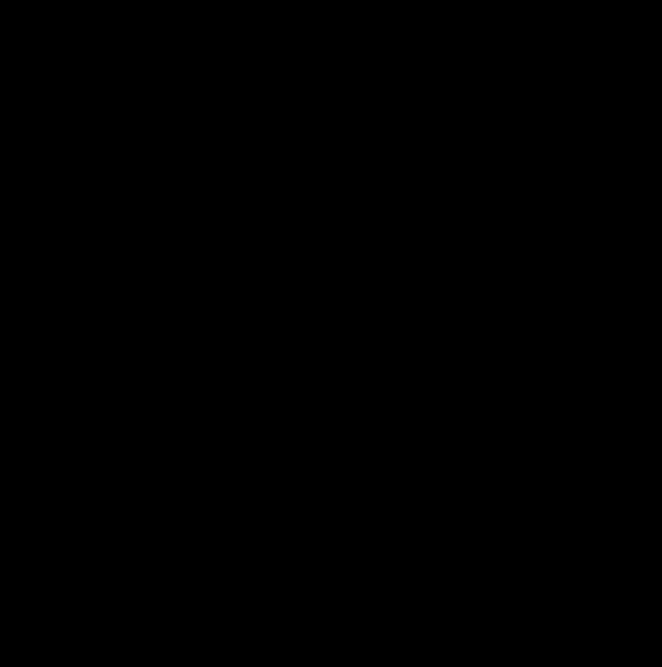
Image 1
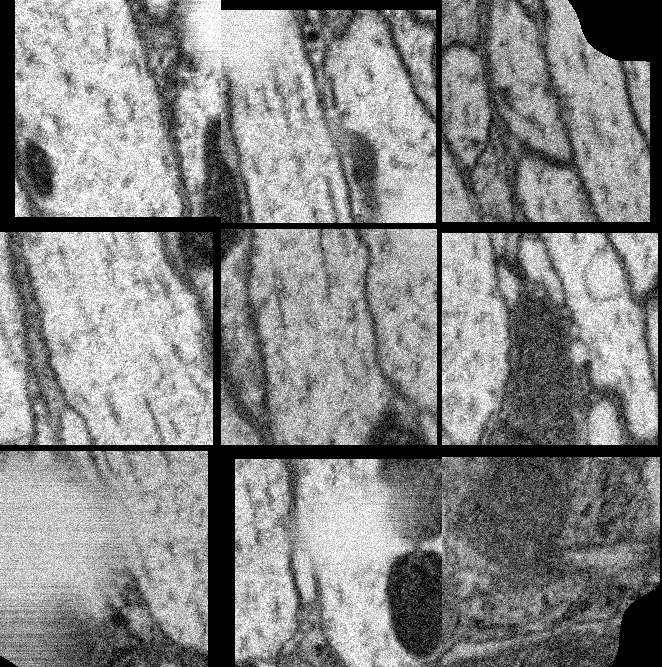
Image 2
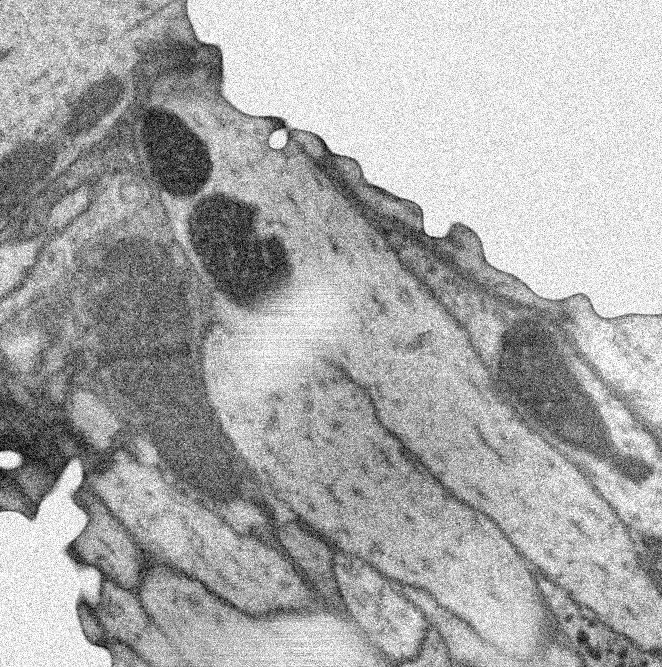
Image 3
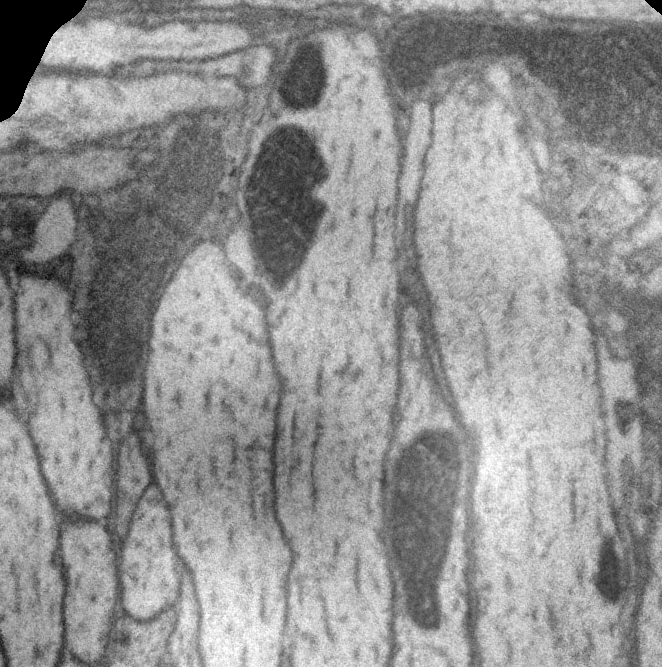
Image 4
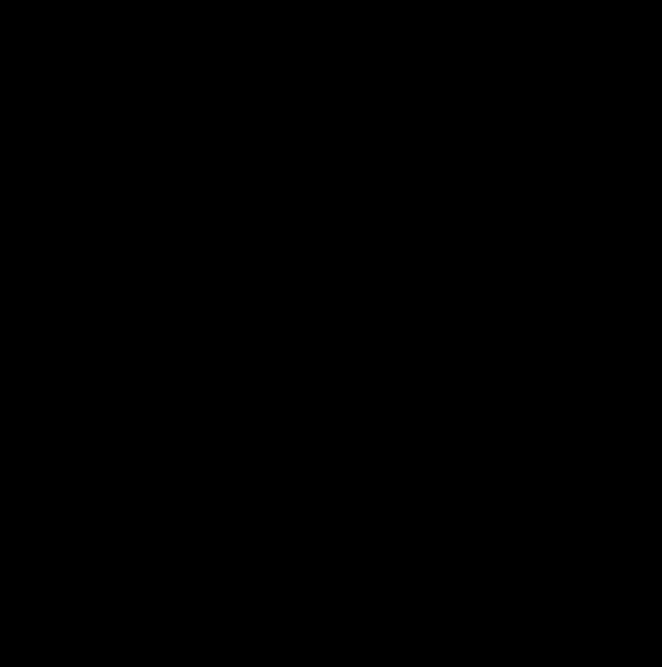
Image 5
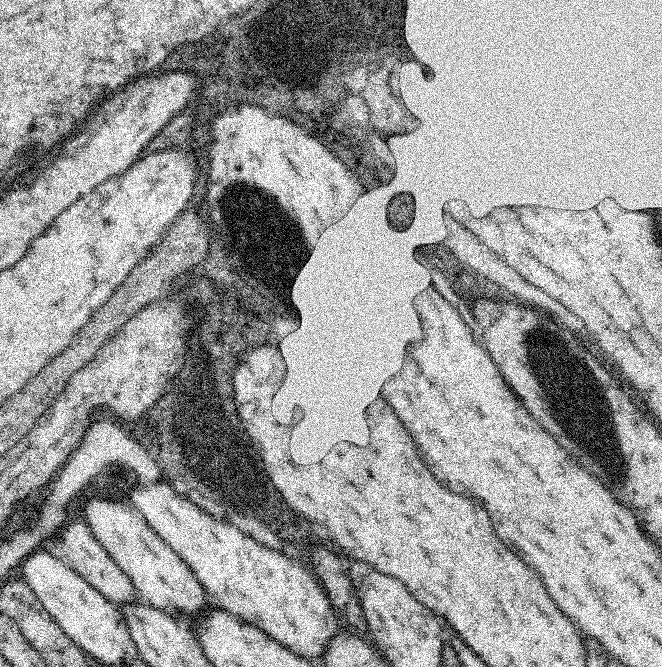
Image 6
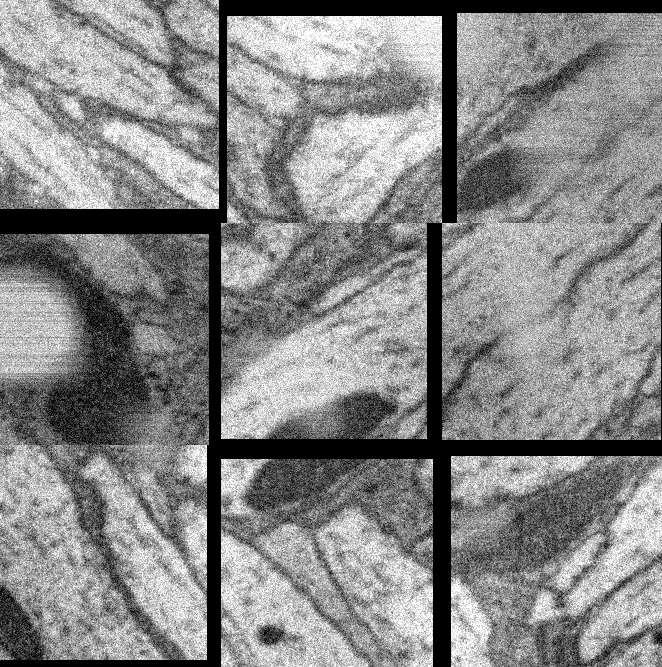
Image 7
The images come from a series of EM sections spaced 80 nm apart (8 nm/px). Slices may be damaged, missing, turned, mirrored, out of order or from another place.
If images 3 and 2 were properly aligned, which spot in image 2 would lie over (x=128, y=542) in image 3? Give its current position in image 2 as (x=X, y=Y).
(x=646, y=290)

